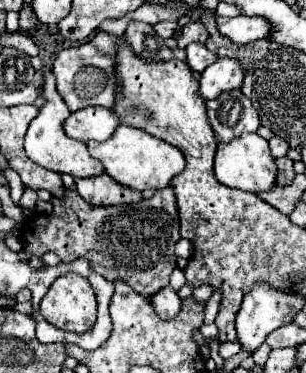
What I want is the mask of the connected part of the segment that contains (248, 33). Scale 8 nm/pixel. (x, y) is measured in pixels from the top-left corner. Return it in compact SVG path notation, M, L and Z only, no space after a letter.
M216 16L216 24L222 36L236 44L248 44L258 38L270 36L270 24L264 18L250 18L250 16L236 16L236 18L222 18Z

